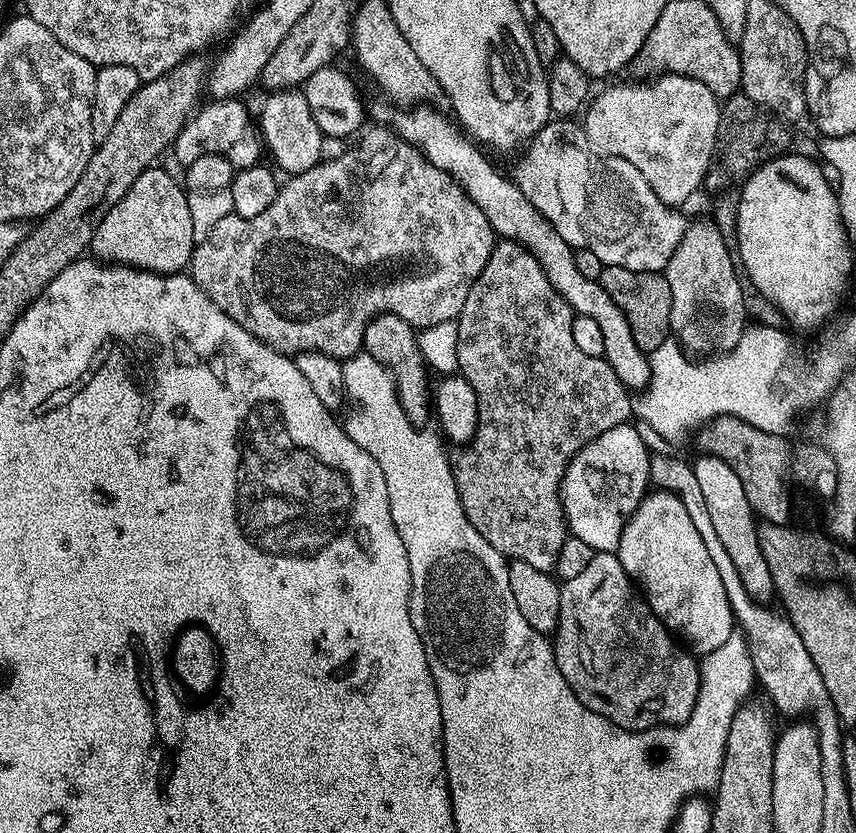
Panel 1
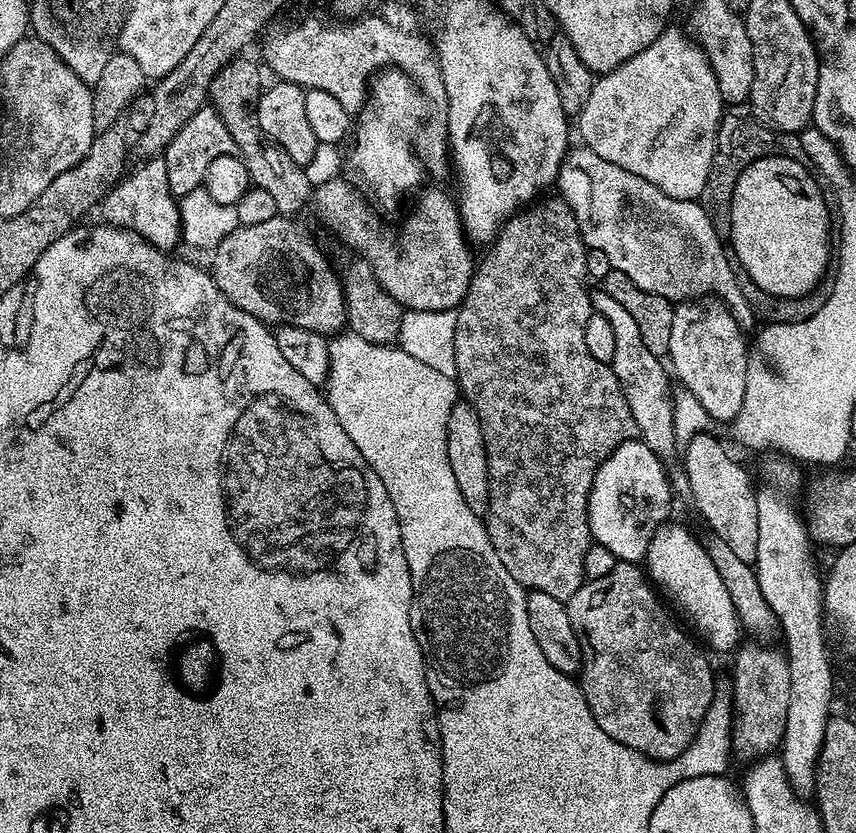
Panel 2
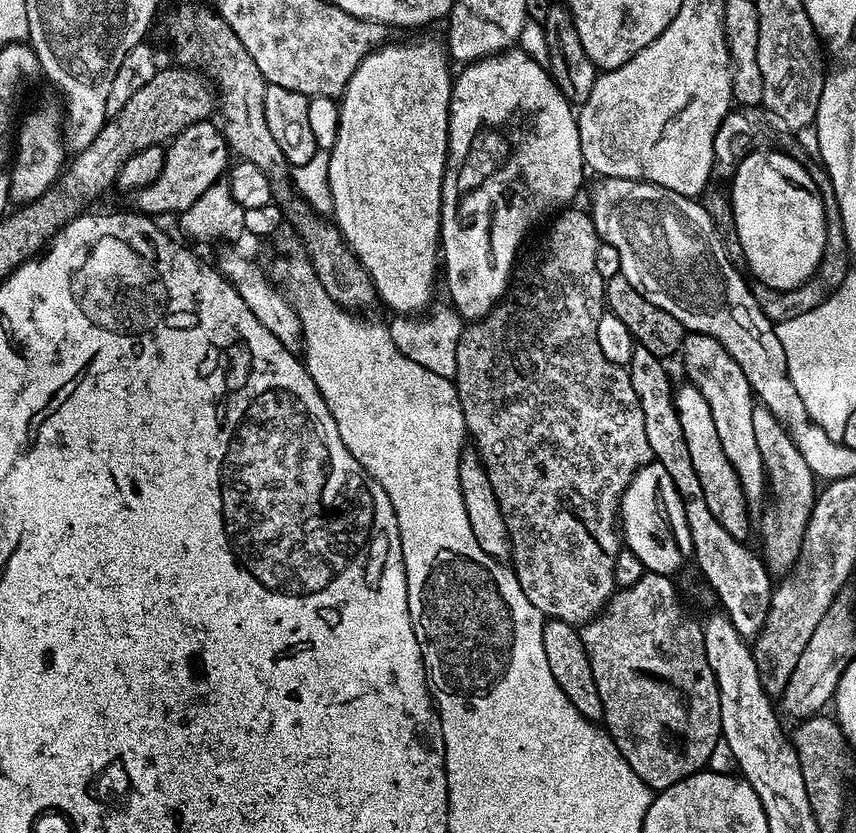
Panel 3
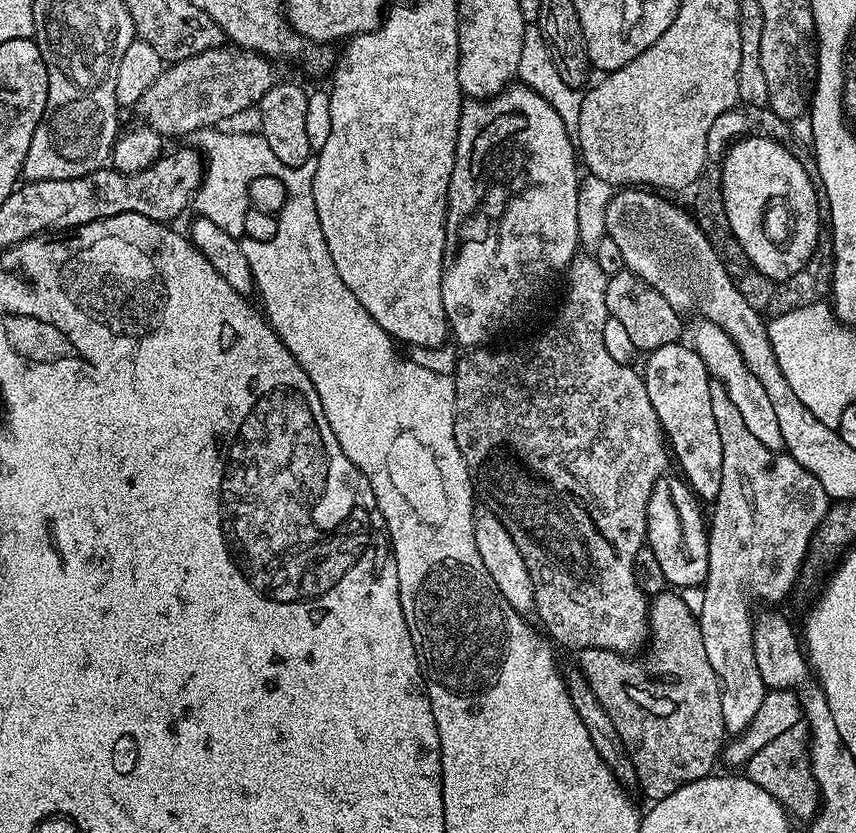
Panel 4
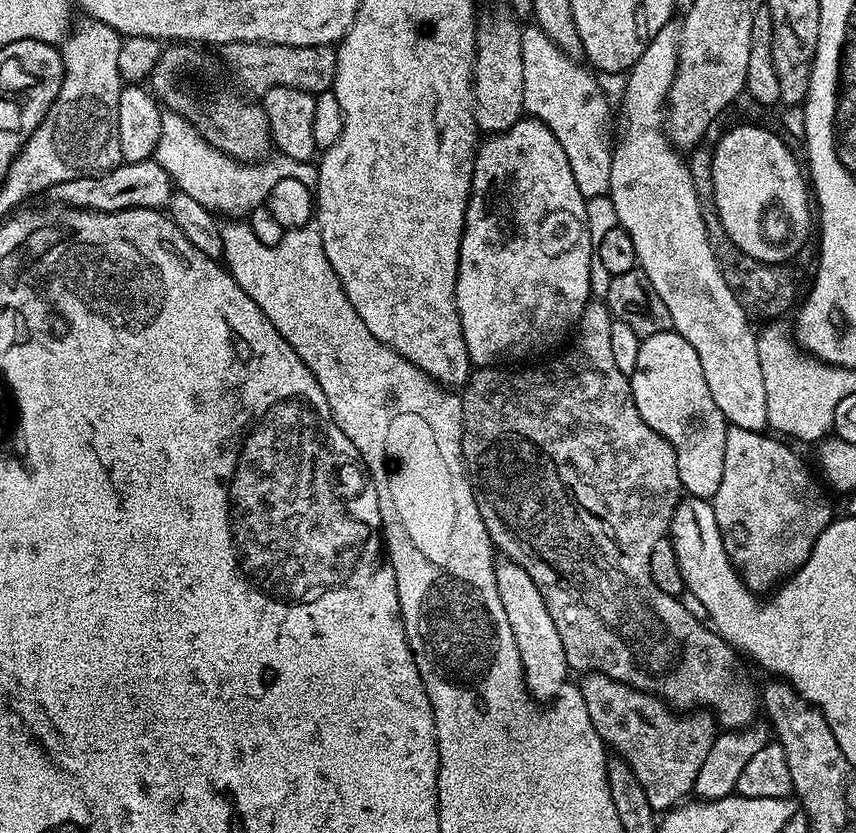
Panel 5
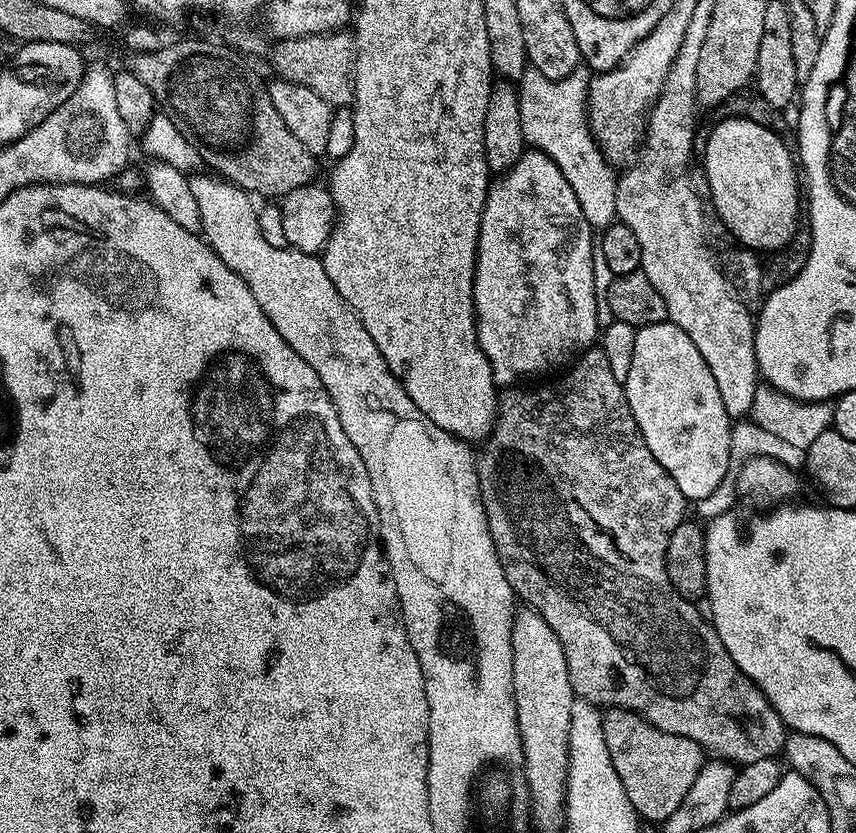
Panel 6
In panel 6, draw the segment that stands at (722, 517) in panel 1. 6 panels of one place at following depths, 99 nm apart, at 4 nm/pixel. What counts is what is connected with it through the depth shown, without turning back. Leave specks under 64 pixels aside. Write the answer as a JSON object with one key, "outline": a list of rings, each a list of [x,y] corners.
{"outline":[[[669,319],[654,326],[637,328],[630,374],[622,383],[630,402],[630,410],[634,414],[634,422],[638,422],[638,430],[642,430],[642,438],[646,438],[646,446],[650,446],[650,454],[654,454],[666,474],[674,478],[674,486],[682,490],[685,501],[695,502],[718,490],[718,486],[722,486],[722,482],[729,479],[728,468],[733,467],[734,420],[726,414],[726,406],[722,406],[722,394],[718,394],[718,382],[714,382],[714,374],[710,374],[706,358],[698,354],[698,346],[690,342],[690,334],[686,334],[686,330],[682,330]]]}

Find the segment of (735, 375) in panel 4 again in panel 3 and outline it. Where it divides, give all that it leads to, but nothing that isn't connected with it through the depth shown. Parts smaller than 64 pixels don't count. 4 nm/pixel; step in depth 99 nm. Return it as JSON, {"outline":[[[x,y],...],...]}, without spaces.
{"outline":[[[763,406],[754,407],[754,439],[758,442],[758,454],[762,454],[766,488],[770,493],[769,504],[760,522],[760,540],[764,543],[762,559],[769,573],[788,574],[802,549],[803,532],[818,493],[818,480],[812,475],[810,466],[806,466],[806,458],[798,454],[798,446],[794,446],[784,424]]]}

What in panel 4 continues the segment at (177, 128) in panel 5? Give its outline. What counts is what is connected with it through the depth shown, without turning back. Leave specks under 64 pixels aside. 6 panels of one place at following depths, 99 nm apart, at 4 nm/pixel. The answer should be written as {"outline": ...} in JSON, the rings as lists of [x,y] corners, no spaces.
{"outline":[[[219,127],[201,128],[195,133],[194,144],[206,157],[204,180],[196,195],[192,197],[191,207],[196,216],[210,218],[226,234],[237,238],[244,236],[244,223],[249,210],[248,191],[256,178],[280,176],[282,165],[274,158],[274,150],[262,134],[252,132],[220,132]]]}

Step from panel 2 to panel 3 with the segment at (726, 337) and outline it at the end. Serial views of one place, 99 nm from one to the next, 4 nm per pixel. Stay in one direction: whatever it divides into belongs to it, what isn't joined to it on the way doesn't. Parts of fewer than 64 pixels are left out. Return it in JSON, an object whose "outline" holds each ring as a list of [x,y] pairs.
{"outline":[[[688,332],[685,335],[683,356],[684,372],[688,375],[685,377],[698,389],[702,398],[710,406],[710,415],[714,418],[714,427],[718,429],[722,450],[726,453],[726,458],[730,458],[730,466],[734,468],[740,479],[745,501],[752,502],[760,499],[763,501],[766,496],[766,477],[762,466],[762,454],[758,454],[758,442],[754,439],[754,393],[750,382],[746,382],[746,374],[742,374],[742,366],[738,366],[738,362],[730,358],[728,351],[719,342],[701,332]]]}

